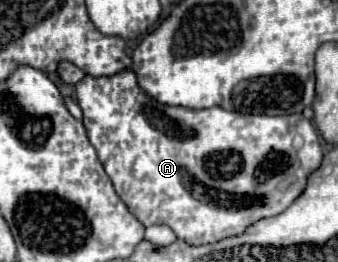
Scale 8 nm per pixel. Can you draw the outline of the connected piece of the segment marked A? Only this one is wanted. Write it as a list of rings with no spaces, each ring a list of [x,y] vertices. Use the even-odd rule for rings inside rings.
[[[123,69],[115,75],[109,77],[91,77],[87,75],[83,81],[77,83],[75,87],[77,93],[77,103],[79,107],[83,107],[83,125],[87,129],[87,137],[91,141],[91,145],[97,151],[99,161],[103,163],[107,175],[113,181],[113,187],[117,191],[117,195],[121,197],[121,201],[127,205],[127,209],[145,225],[169,225],[175,235],[191,245],[205,245],[205,243],[215,243],[221,241],[225,237],[233,237],[243,233],[243,229],[247,229],[247,225],[255,223],[257,219],[263,217],[273,217],[279,215],[281,211],[285,211],[295,197],[299,197],[299,193],[305,189],[305,181],[307,177],[321,165],[321,145],[319,145],[319,135],[313,127],[313,123],[309,119],[305,119],[303,115],[283,115],[283,117],[271,117],[271,115],[247,115],[247,113],[239,113],[239,111],[225,111],[223,107],[211,107],[211,109],[187,109],[187,107],[171,107],[171,105],[161,105],[159,101],[155,101],[153,97],[149,97],[137,83],[137,75],[133,69]]]

